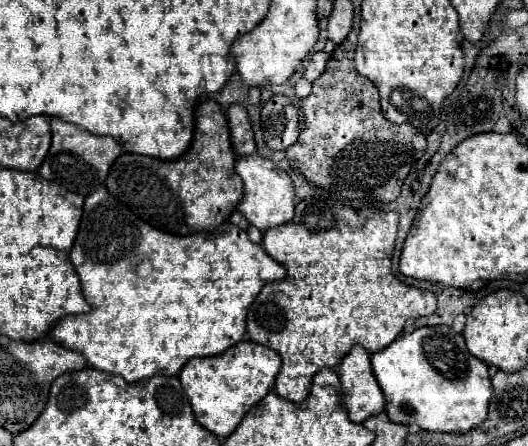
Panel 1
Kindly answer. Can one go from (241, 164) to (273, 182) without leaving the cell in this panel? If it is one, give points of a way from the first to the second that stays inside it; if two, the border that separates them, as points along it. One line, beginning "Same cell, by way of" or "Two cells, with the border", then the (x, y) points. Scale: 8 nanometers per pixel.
Same cell, by way of (259, 173)

